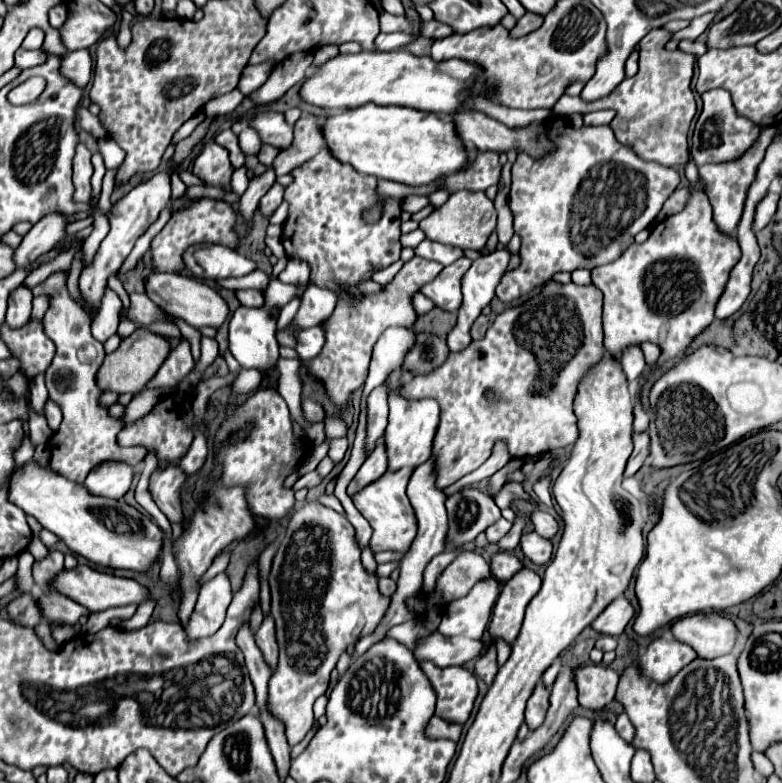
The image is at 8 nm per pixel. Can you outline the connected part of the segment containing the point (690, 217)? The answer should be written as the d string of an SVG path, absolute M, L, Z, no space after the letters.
M693 193L689 205L657 223L645 243L631 243L617 261L591 269L591 281L605 297L607 355L621 359L627 347L651 341L661 348L658 364L683 357L693 339L711 325L715 303L739 255L737 241L719 235L711 219L711 203L705 195Z

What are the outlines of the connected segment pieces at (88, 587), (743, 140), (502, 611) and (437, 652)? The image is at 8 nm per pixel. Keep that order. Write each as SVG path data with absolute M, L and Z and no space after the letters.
M79 565L73 571L65 569L63 575L59 575L59 579L55 579L55 587L57 587L59 593L75 599L77 603L87 607L89 611L105 611L109 607L121 607L121 605L141 605L147 599L151 599L149 589L139 585L137 581L125 579L125 577L113 577L113 575L107 575L107 573L99 573L99 571L91 569L89 565Z
M711 89L701 97L703 97L703 113L699 115L699 121L693 131L693 145L691 145L693 161L697 165L705 165L705 163L723 163L737 159L739 155L743 155L743 151L747 151L747 147L751 147L761 128L753 125L751 119L735 111L731 95L725 89Z
M523 567L505 583L493 607L493 617L487 627L493 639L503 639L507 643L515 641L523 623L525 607L531 601L531 597L539 591L539 587L541 587L541 577L527 567Z
M431 633L431 637L423 639L417 643L415 649L415 659L427 659L433 661L439 667L449 667L449 665L463 665L475 657L481 655L485 647L495 645L495 641L489 641L487 645L483 639L469 639L465 635L455 635L455 637L443 637L441 633Z

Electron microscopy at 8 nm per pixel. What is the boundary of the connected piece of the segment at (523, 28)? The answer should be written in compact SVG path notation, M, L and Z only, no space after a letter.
M527 13L527 15L523 15L523 19L517 19L517 23L515 23L515 27L509 31L509 35L511 35L511 37L523 37L523 35L539 29L541 23L543 23L541 17Z

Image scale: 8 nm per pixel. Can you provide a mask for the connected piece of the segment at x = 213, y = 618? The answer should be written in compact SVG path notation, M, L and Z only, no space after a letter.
M219 573L207 583L203 583L189 625L185 627L185 633L191 639L207 637L215 633L225 621L225 611L231 599L233 599L233 591L227 573Z

